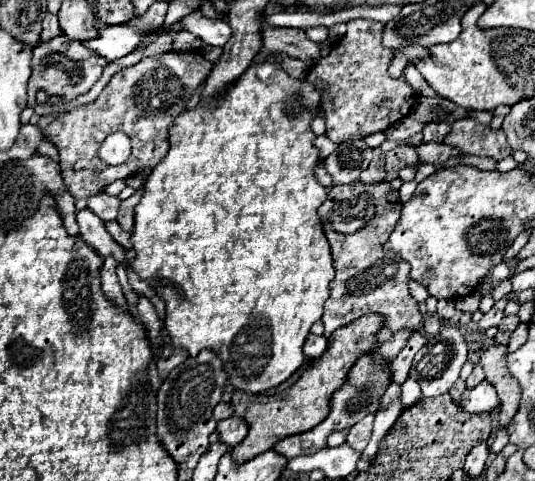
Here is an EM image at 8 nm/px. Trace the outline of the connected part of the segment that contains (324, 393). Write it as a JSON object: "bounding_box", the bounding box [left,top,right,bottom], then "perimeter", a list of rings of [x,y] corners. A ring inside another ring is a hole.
{"bounding_box":[230,315,384,461],"perimeter":[[[366,315],[346,325],[346,329],[338,329],[338,333],[334,333],[334,337],[328,339],[330,345],[326,353],[314,359],[314,363],[304,369],[302,377],[292,387],[288,387],[286,391],[278,395],[250,397],[250,393],[238,393],[238,391],[232,393],[232,399],[230,399],[232,413],[246,419],[248,423],[248,435],[244,437],[240,445],[232,449],[234,457],[238,457],[238,461],[248,461],[250,457],[256,457],[258,453],[272,449],[272,445],[278,439],[286,435],[310,431],[312,427],[322,423],[326,415],[330,413],[332,393],[344,385],[354,363],[364,355],[376,353],[376,345],[378,345],[376,335],[382,327],[384,327],[384,319],[380,315]]]}

